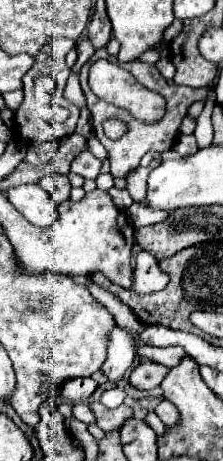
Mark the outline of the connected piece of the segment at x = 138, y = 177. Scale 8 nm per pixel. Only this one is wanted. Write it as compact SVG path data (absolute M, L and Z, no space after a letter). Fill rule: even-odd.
M154 159L148 168L139 167L133 174L127 176L127 190L131 194L131 198L135 202L141 202L145 198L145 190L147 190L147 176L152 169L160 164L159 159Z

